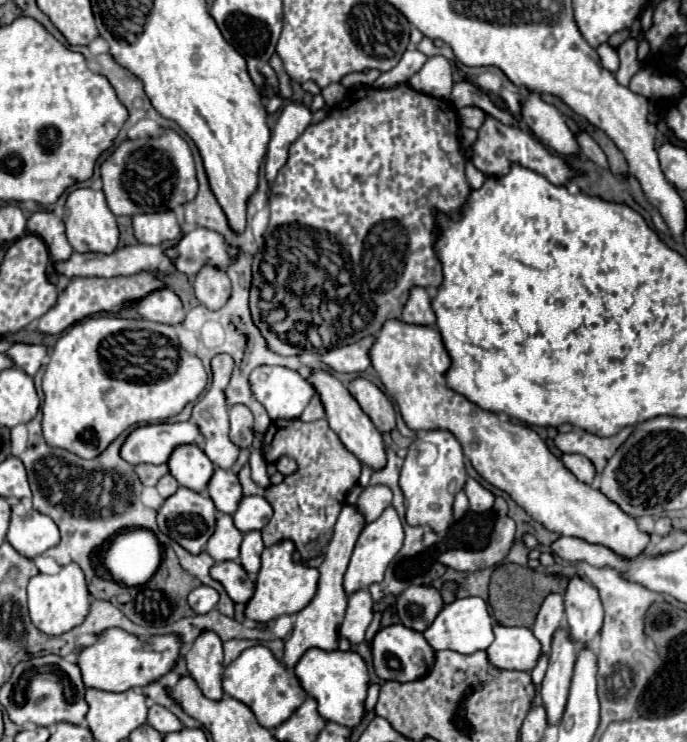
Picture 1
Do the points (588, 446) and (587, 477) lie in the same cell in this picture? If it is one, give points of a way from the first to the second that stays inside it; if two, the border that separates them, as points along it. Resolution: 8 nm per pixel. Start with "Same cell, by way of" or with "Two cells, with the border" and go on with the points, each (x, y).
Two cells, with the border (563, 455), (582, 454), (583, 456), (586, 456), (595, 465), (598, 475)

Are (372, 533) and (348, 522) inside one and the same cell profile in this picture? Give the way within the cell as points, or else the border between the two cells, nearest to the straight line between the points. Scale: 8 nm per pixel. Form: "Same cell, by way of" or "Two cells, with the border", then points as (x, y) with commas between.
Two cells, with the border (348, 597), (343, 588), (343, 580), (355, 544), (357, 543), (357, 538), (364, 525)

